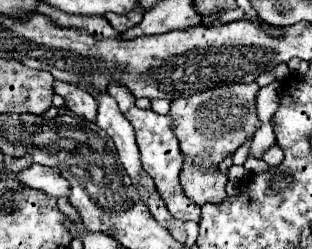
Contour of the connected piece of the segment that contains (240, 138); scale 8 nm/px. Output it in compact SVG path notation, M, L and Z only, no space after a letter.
M226 84L212 90L206 90L196 96L178 98L172 102L170 116L174 118L174 132L180 140L182 154L196 156L196 160L206 160L206 166L216 166L222 158L246 140L248 134L254 134L258 128L258 116L254 108L254 98L260 86L252 84Z

